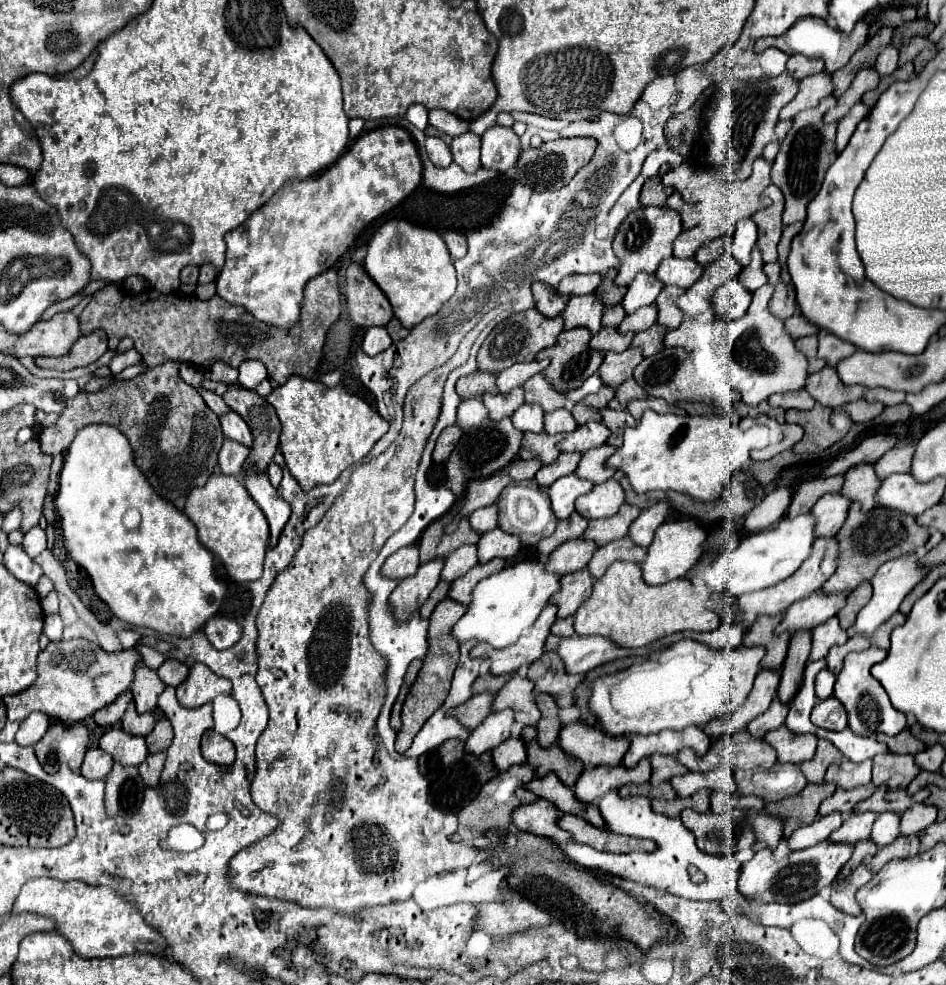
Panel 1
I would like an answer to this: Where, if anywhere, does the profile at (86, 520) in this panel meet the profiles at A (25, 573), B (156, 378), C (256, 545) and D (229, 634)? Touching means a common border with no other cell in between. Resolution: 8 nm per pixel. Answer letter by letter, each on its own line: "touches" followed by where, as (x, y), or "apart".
A: apart
B: touches (132, 453)
C: touches (196, 533)
D: touches (208, 620)

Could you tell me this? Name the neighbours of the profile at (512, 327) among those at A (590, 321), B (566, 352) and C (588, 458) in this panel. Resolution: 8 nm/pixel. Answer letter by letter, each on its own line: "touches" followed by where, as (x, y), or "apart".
A: touches (562, 321)
B: touches (548, 347)
C: apart

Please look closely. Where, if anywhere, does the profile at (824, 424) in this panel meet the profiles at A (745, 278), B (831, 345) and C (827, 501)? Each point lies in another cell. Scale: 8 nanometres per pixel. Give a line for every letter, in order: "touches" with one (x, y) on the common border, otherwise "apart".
A: apart
B: apart
C: apart

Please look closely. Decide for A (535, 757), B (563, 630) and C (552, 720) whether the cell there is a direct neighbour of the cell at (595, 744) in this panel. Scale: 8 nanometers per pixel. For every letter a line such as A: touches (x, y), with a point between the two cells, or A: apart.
A: touches (570, 756)
B: apart
C: touches (558, 734)

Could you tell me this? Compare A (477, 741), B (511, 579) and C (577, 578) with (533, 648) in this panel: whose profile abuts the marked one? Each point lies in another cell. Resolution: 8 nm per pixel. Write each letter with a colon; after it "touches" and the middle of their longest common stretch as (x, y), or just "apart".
A: apart
B: touches (517, 639)
C: touches (556, 609)

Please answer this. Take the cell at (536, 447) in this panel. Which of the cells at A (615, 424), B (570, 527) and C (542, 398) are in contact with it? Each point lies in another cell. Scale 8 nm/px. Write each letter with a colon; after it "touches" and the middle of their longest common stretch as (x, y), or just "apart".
A: apart
B: apart
C: apart

